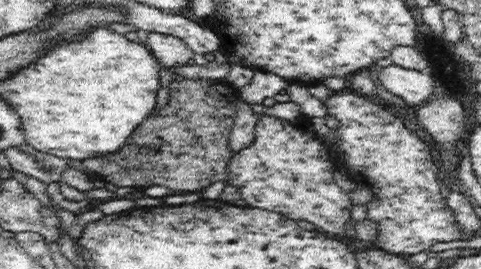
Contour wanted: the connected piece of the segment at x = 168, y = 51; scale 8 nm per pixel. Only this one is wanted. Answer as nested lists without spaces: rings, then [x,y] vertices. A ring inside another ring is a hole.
[[[154,31],[148,32],[147,42],[144,44],[154,53],[154,57],[160,62],[160,65],[169,69],[183,66],[195,55],[178,37]]]

